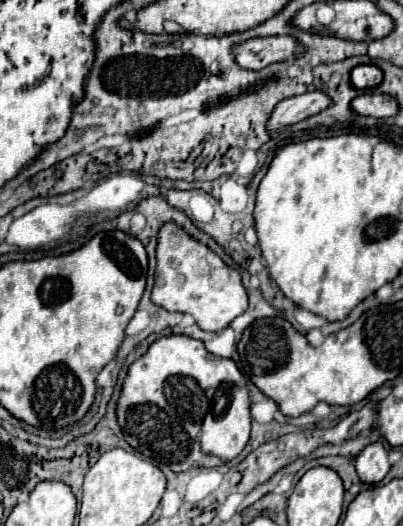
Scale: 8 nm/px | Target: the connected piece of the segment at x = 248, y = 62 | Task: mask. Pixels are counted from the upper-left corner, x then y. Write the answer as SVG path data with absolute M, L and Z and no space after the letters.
M292 36L250 38L248 42L236 44L232 50L236 64L248 70L262 70L268 64L282 62L296 52L302 52L302 48Z

